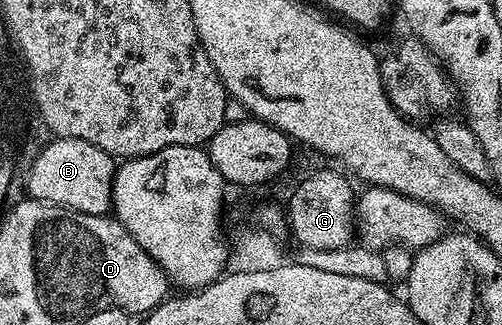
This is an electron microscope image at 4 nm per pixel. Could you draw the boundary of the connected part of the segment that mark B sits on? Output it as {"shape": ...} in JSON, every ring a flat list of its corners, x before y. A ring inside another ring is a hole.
{"shape":[[54,138,42,148,30,165,27,172,28,194,57,207,66,207,69,211,108,216,113,205,114,174,113,156,91,145,91,141]]}

